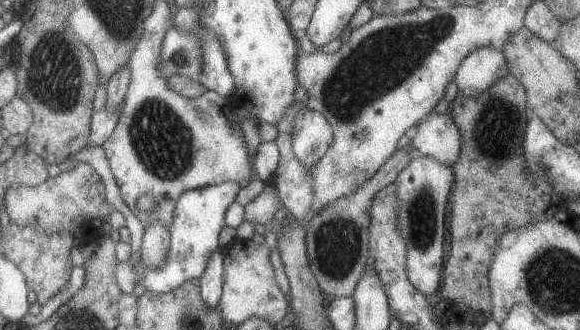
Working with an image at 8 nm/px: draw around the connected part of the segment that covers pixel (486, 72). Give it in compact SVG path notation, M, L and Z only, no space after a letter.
M476 48L470 52L458 66L454 75L457 92L466 98L488 90L491 84L496 84L508 74L507 64L502 51L495 48Z

